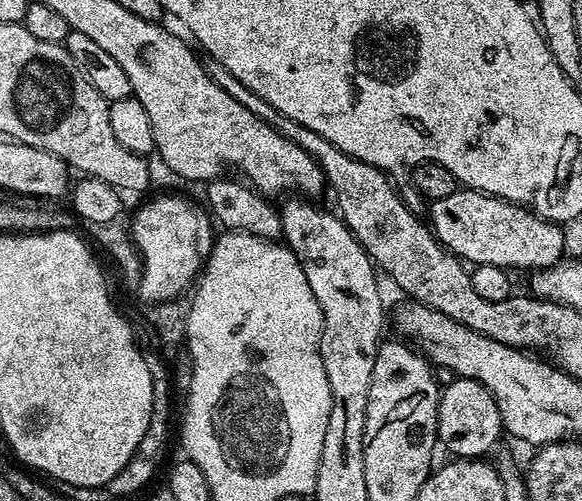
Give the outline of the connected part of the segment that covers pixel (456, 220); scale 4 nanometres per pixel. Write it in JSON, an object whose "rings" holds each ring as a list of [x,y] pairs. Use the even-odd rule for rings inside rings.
{"rings":[[[457,187],[450,198],[438,198],[430,204],[430,227],[437,240],[454,256],[469,265],[489,264],[505,270],[539,270],[561,263],[564,231],[551,220],[542,220],[535,212],[497,196],[488,196],[472,188]]]}

